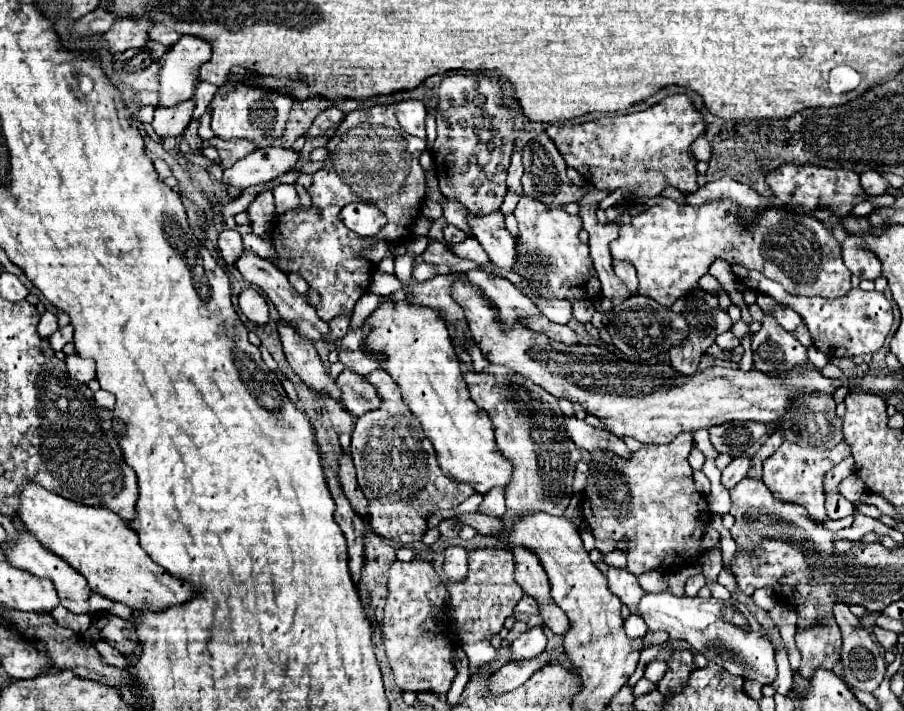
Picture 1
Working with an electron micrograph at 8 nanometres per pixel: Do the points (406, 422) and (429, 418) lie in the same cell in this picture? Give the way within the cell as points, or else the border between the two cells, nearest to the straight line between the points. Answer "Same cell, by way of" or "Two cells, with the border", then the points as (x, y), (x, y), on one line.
Two cells, with the border (397, 384), (400, 387), (404, 403), (420, 421), (426, 437), (430, 439), (436, 450), (437, 457)

